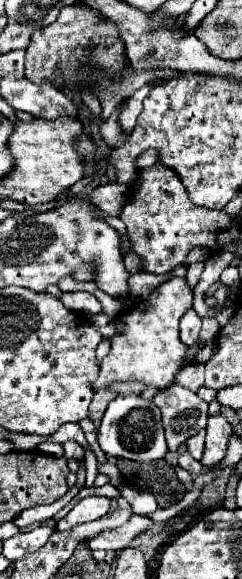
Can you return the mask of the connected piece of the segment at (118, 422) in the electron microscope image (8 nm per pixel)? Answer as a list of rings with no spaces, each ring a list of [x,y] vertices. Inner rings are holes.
[[[136,393],[118,395],[116,399],[112,399],[108,403],[100,429],[98,429],[98,443],[106,455],[124,457],[124,459],[132,459],[132,461],[162,459],[168,453],[160,409],[154,405],[154,401],[148,401]]]

